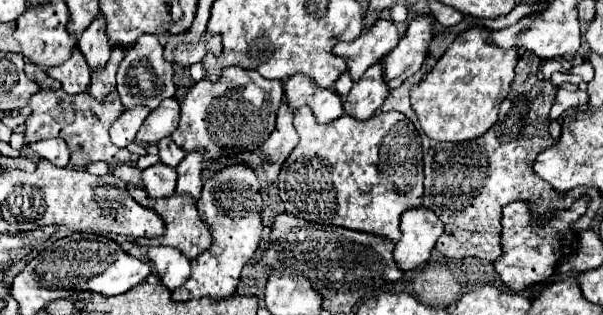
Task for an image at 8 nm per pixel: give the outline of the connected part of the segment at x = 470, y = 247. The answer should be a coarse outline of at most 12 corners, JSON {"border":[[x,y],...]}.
{"border":[[523,51],[497,123],[423,159],[451,259],[501,255],[501,209],[567,195],[533,171],[553,83]]}

